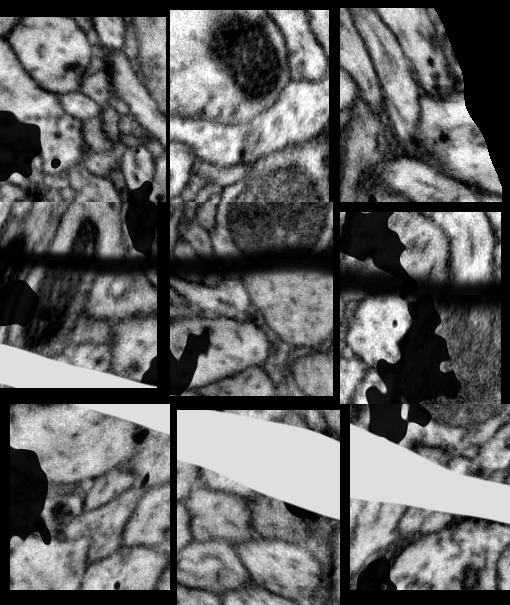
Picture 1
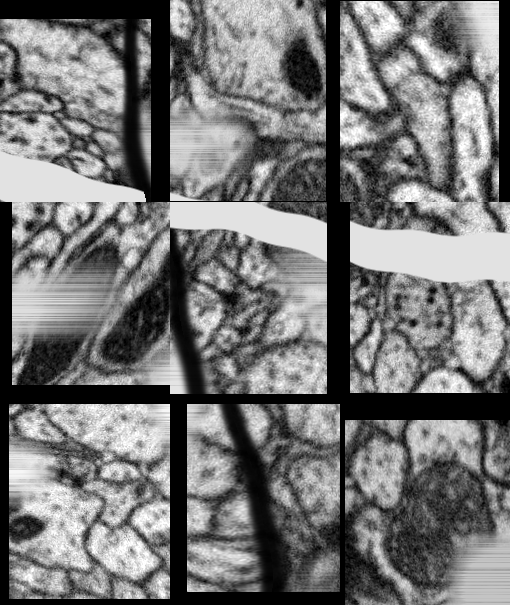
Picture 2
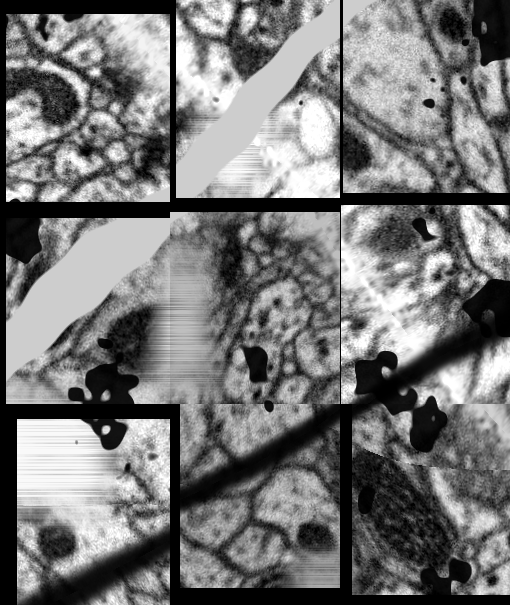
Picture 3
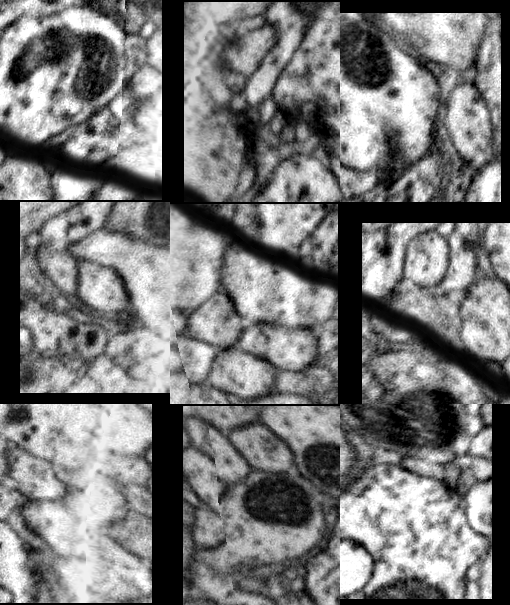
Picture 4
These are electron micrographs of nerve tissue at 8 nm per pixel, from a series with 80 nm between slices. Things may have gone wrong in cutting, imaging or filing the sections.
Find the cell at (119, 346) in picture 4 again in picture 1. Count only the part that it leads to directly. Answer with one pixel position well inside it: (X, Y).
(107, 488)

